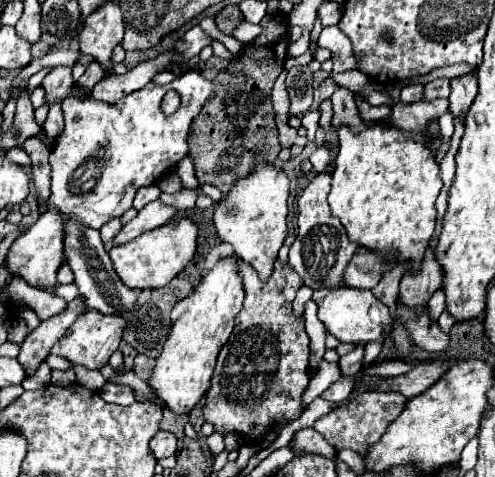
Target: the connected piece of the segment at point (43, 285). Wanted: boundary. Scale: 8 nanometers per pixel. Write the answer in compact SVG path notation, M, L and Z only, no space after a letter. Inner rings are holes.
M190 70L164 86L148 82L142 90L128 94L118 104L106 104L100 100L64 100L64 130L50 152L50 210L12 244L6 256L6 268L10 274L26 280L34 288L54 294L52 290L58 286L56 272L66 262L64 224L76 220L82 226L100 230L108 220L120 218L132 208L138 188L154 184L168 168L188 154L190 122L200 114L210 95L222 84L240 86L242 82L244 76L232 76L226 72L220 72L215 81L209 81L200 76L200 72ZM168 90L178 92L182 100L172 116L166 116L160 108Z

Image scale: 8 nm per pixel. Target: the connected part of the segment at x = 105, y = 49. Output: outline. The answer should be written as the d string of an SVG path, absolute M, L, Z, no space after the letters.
M118 2L100 6L88 20L80 34L80 52L90 54L104 68L104 78L114 74L112 50L124 38L124 22Z

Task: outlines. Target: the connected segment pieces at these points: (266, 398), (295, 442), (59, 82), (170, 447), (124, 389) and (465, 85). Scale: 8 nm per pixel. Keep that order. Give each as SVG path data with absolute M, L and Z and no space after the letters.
M276 260L274 270L268 280L260 280L258 272L246 262L238 262L238 274L242 276L244 286L244 306L236 316L234 330L222 346L216 362L216 370L212 376L212 386L206 392L206 404L204 404L204 418L206 422L214 424L216 430L222 432L234 432L242 438L250 438L252 442L258 442L266 430L274 426L278 420L296 420L300 416L300 398L304 390L308 388L308 354L310 354L310 340L304 330L304 320L296 318L292 314L292 300L296 298L298 288L304 284L302 278L288 266Z
M302 428L294 434L294 438L290 440L290 448L294 452L294 456L298 454L322 454L326 458L334 456L334 448L314 430L314 428Z
M64 66L52 68L52 72L42 82L42 86L46 90L46 106L68 98L72 84L74 84L72 68L64 68Z
M158 432L152 440L150 440L150 452L156 460L168 458L176 452L176 436L170 432Z
M106 382L100 388L100 398L108 404L120 404L120 406L134 404L134 392L130 386L120 386L120 384L110 384L110 382Z
M472 74L466 76L458 76L450 80L450 110L454 114L454 118L458 116L466 116L466 110L470 108L470 102L474 102L476 94L478 94L478 80Z

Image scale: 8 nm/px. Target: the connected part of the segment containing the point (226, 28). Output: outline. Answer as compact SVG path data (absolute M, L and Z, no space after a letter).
M226 6L218 16L216 16L216 24L218 28L224 32L224 34L232 34L232 30L236 28L236 24L240 24L244 18L242 18L242 12L238 6Z

